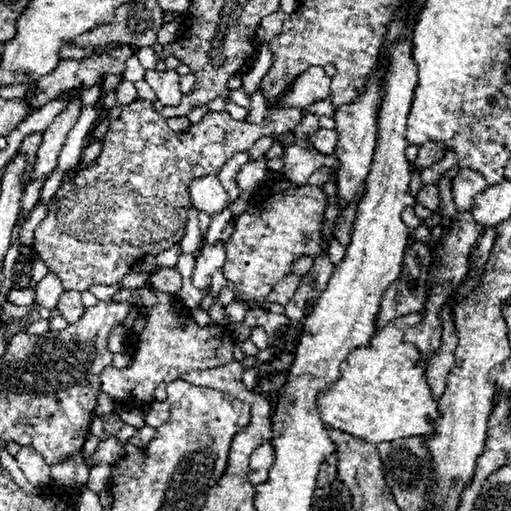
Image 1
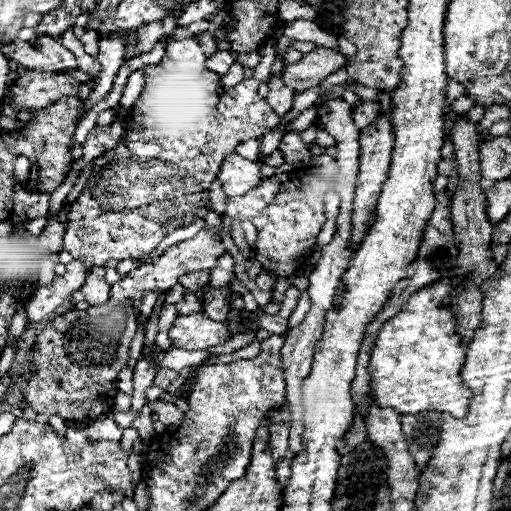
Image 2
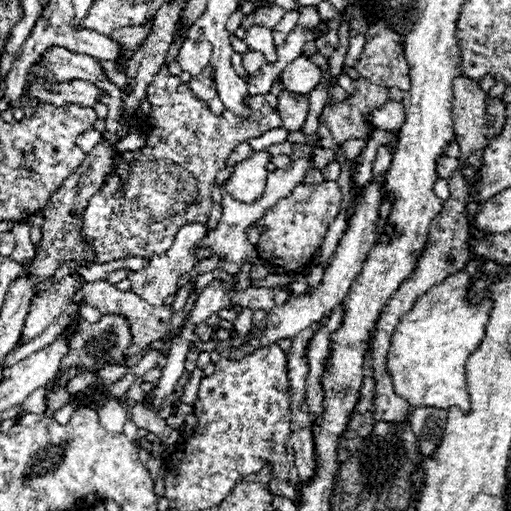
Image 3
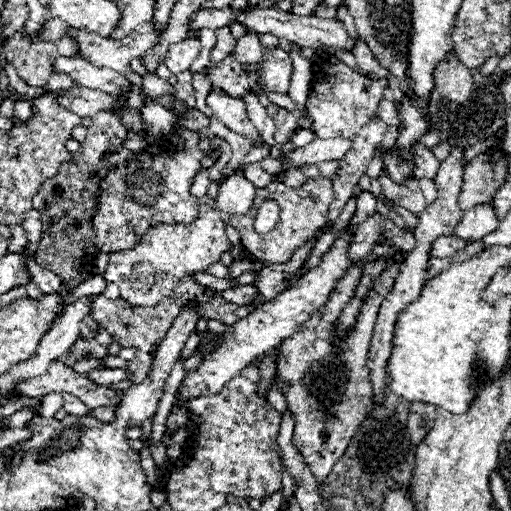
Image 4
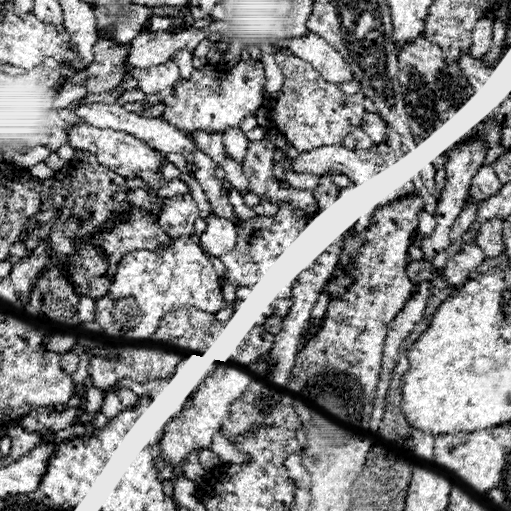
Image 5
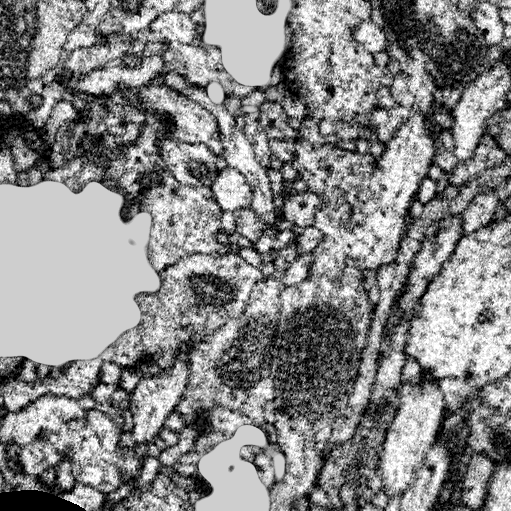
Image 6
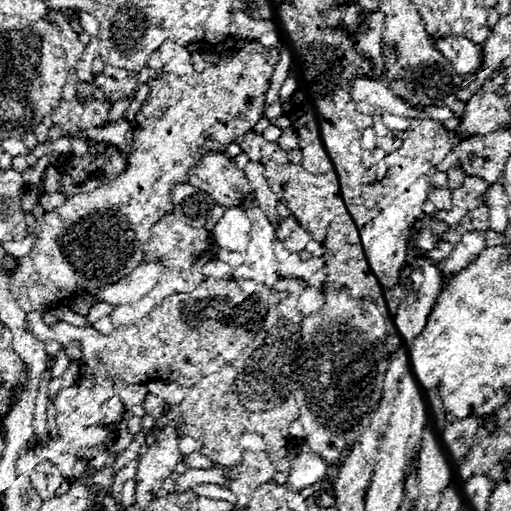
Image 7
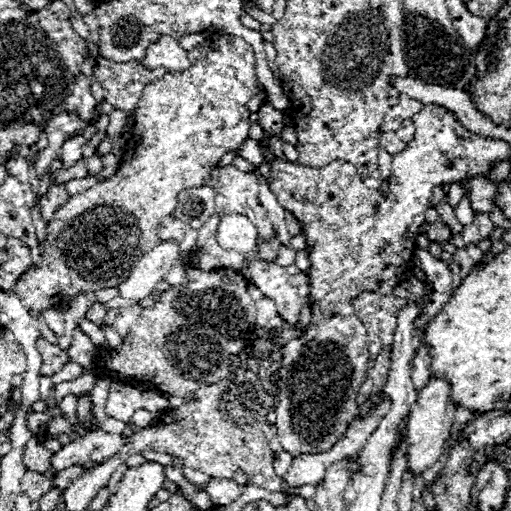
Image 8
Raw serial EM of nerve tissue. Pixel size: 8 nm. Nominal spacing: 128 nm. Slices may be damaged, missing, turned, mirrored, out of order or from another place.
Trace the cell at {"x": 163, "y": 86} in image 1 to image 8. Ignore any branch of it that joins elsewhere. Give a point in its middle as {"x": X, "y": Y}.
{"x": 166, "y": 53}

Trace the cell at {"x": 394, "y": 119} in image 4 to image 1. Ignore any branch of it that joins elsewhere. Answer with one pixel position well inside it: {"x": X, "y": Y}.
{"x": 326, "y": 141}

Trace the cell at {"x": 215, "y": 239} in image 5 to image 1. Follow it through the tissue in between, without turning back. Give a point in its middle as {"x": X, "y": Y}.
{"x": 208, "y": 196}

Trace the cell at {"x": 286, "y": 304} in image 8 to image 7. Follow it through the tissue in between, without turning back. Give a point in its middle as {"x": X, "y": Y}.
{"x": 260, "y": 265}

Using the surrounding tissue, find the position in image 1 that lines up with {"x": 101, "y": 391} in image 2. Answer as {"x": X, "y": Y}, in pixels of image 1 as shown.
{"x": 74, "y": 417}

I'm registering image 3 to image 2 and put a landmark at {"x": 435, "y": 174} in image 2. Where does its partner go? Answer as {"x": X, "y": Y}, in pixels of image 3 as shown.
{"x": 445, "y": 174}

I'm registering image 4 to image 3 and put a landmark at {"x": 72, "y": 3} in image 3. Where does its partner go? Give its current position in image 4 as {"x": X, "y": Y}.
{"x": 62, "y": 4}

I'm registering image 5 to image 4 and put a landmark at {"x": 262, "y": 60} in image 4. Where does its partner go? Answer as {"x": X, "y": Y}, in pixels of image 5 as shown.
{"x": 241, "y": 77}

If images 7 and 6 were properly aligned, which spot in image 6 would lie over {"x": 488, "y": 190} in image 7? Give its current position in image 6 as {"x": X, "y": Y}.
{"x": 490, "y": 174}

